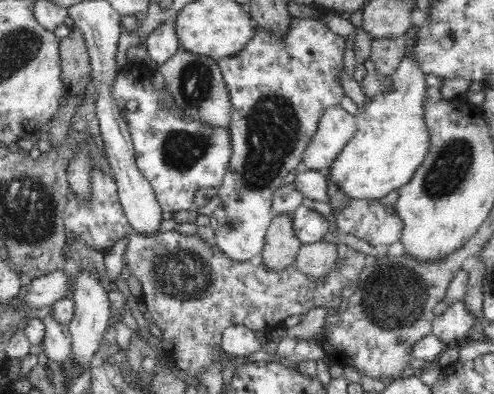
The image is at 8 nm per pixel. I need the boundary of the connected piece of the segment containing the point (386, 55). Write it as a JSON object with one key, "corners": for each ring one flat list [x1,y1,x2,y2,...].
{"corners":[[395,37,374,38,371,46,370,60,373,61,376,74,392,77,404,55,400,40]]}

